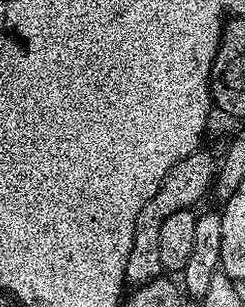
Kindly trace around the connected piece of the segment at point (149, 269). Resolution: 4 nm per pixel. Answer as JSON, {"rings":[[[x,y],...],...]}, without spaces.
{"rings":[[[206,149],[194,151],[187,157],[176,161],[172,169],[164,177],[160,189],[152,193],[152,197],[140,209],[140,217],[136,217],[136,229],[132,233],[132,253],[128,253],[126,266],[126,283],[137,285],[159,278],[163,274],[160,261],[160,225],[164,225],[164,217],[172,217],[172,213],[197,208],[197,203],[211,190],[216,174],[216,159]]]}

